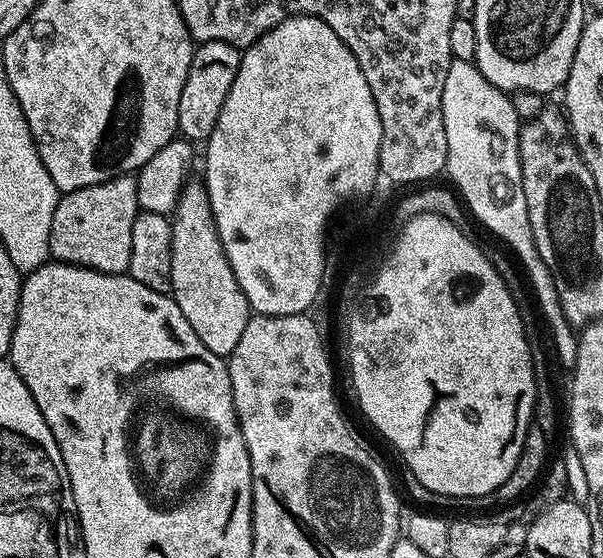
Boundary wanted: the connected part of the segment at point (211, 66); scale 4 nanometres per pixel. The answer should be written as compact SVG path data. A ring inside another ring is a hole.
M202 42L194 49L187 84L183 84L183 96L179 96L177 129L180 137L201 144L215 132L219 112L223 112L223 100L227 100L227 92L231 92L231 84L235 84L241 56L238 47L226 42Z

